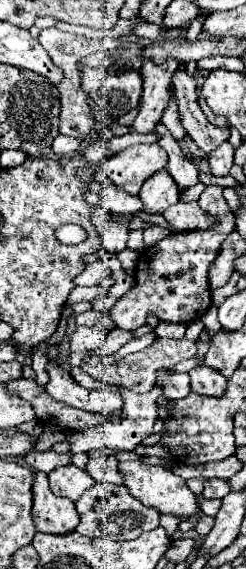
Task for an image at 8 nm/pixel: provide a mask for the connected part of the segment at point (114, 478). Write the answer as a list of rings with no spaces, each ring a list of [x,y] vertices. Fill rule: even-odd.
[[[99,456],[99,458],[89,458],[85,470],[93,476],[95,482],[123,484],[123,478],[119,474],[117,464],[119,464],[119,460],[115,456]]]

